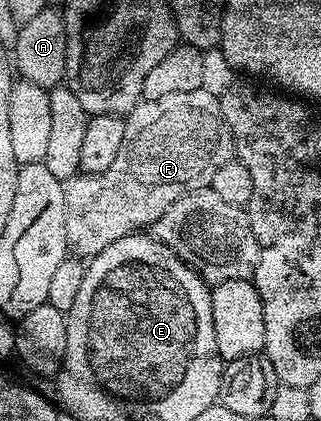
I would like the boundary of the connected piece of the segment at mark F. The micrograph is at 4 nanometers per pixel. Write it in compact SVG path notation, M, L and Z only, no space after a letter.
M205 88L190 90L190 94L169 94L168 97L157 100L141 99L140 103L132 107L131 112L127 113L124 125L126 126L126 135L122 137L122 147L118 150L118 155L114 157L114 163L108 169L102 170L102 174L90 174L89 176L77 174L64 184L66 242L68 243L68 251L73 256L81 258L97 256L102 254L102 250L106 250L106 246L110 246L110 242L118 242L118 238L147 229L158 218L162 218L162 214L166 214L166 210L170 210L170 206L179 196L184 196L188 192L197 192L199 188L209 187L216 171L221 166L226 166L226 162L234 159L236 147L232 141L230 130L226 126L226 118L220 109L220 97L210 94Z

